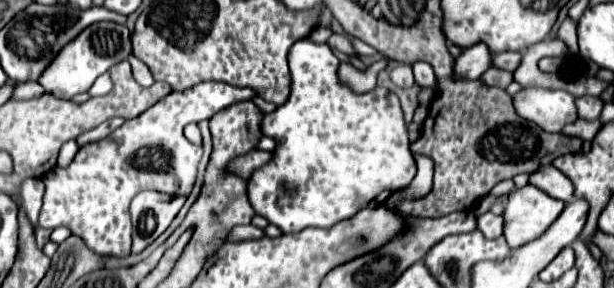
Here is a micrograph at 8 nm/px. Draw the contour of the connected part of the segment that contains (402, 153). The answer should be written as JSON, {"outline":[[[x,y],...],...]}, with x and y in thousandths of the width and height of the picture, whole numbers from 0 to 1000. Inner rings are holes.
{"outline":[[[489,135],[489,142],[472,170],[472,184],[469,184],[469,226],[472,226],[472,253],[476,253],[476,323],[472,323],[469,351],[466,351],[459,372],[453,372],[450,385],[436,392],[436,399],[427,413],[427,462],[436,469],[436,476],[443,476],[443,483],[450,490],[450,517],[443,524],[443,552],[440,552],[430,580],[417,587],[417,594],[410,601],[410,615],[404,622],[404,698],[407,698],[410,726],[414,726],[420,747],[427,747],[430,760],[436,760],[436,774],[450,781],[459,809],[485,809],[485,802],[492,802],[492,795],[498,795],[498,788],[537,795],[541,781],[554,774],[557,760],[567,760],[567,753],[580,747],[590,719],[599,719],[599,712],[622,712],[642,663],[661,649],[661,642],[674,622],[674,608],[678,608],[678,559],[674,559],[674,545],[668,538],[668,517],[664,517],[668,490],[664,490],[664,455],[661,455],[661,420],[658,420],[658,406],[655,406],[651,351],[648,351],[648,337],[645,337],[638,316],[622,309],[622,302],[612,302],[612,309],[606,309],[603,323],[593,323],[593,330],[573,323],[567,302],[560,302],[560,295],[550,281],[550,267],[547,267],[550,253],[547,253],[547,247],[550,247],[554,212],[550,212],[550,198],[541,184],[541,170],[537,170],[531,149],[515,156],[515,149],[502,142],[502,135]]]}

